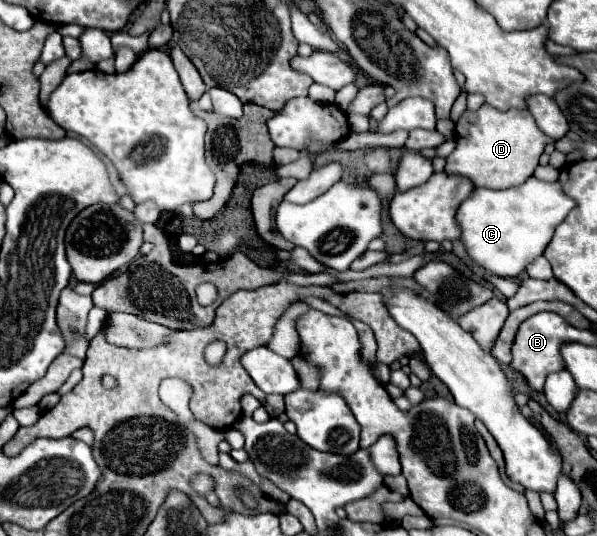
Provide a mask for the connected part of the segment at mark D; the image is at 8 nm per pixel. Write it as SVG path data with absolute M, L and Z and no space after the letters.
M482 104L476 112L464 112L456 122L456 150L446 158L446 172L462 174L474 182L474 186L486 186L504 190L528 180L548 144L548 136L534 124L534 116L528 110L496 110Z

